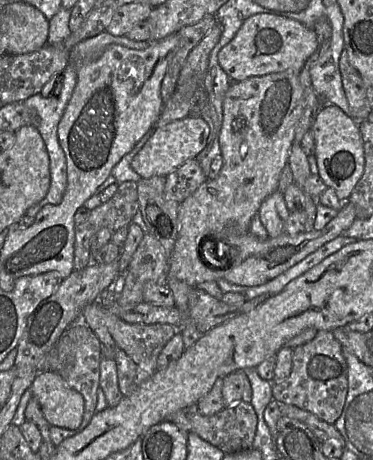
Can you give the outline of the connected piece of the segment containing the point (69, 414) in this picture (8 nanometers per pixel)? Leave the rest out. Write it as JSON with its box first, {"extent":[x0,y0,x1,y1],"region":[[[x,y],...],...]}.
{"extent":[29,371,84,430],"region":[[[54,371],[37,373],[29,390],[49,425],[74,430],[83,419],[84,400]]]}

